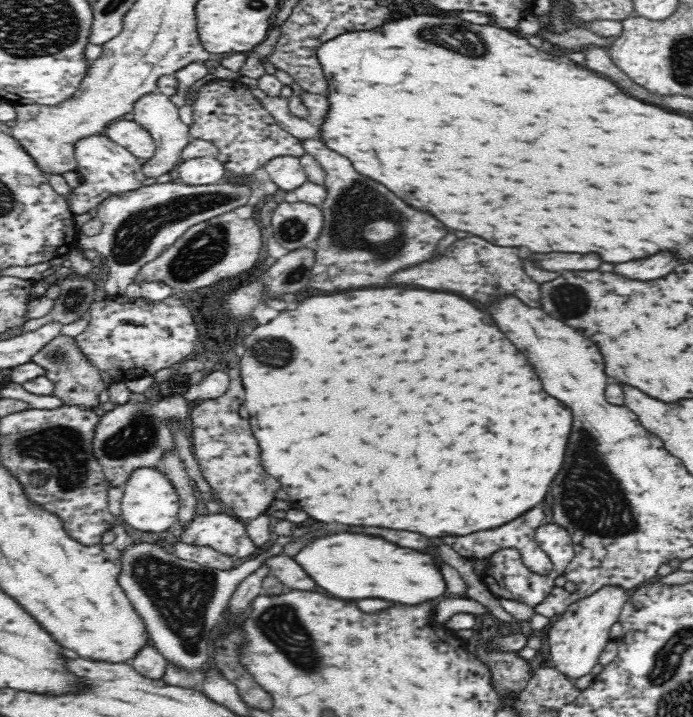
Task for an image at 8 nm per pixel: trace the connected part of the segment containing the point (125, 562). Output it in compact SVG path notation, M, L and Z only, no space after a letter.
M277 536L269 549L264 552L262 549L261 554L252 556L237 568L223 571L179 559L158 544L136 541L120 553L117 561L122 570L118 580L136 612L142 616L156 650L168 662L188 672L201 672L208 666L208 650L212 648L215 628L222 622L222 613L240 581L256 572L266 558L279 554L289 541L289 536Z

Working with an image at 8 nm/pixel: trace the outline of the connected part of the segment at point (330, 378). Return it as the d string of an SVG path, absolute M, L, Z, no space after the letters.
M368 288L332 296L312 296L302 300L294 310L280 312L272 322L255 326L250 334L243 335L242 341L239 371L245 390L244 406L250 412L250 426L262 450L262 466L282 484L282 490L294 496L290 498L294 508L300 506L316 520L410 530L424 536L466 536L506 524L542 502L554 476L562 468L572 412L564 408L560 400L544 392L526 356L498 330L494 320L460 296L406 288Z

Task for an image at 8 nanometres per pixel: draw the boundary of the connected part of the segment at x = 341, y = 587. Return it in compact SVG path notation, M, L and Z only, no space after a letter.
M342 532L338 536L318 538L296 560L320 588L326 588L326 592L338 598L384 598L400 604L420 604L446 592L444 578L428 554L398 548L374 536Z

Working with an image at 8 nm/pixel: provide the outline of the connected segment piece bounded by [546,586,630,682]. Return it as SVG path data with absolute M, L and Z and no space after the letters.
M607 586L569 604L566 610L549 624L546 648L549 650L552 666L574 682L580 676L590 673L592 667L599 663L599 656L609 643L608 632L612 625L619 621L629 595L627 590L620 587Z

